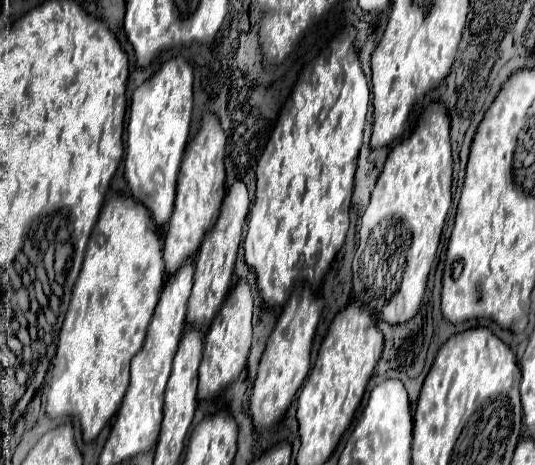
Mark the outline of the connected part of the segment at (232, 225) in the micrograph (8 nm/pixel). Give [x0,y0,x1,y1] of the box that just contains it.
[187,183,251,329]

